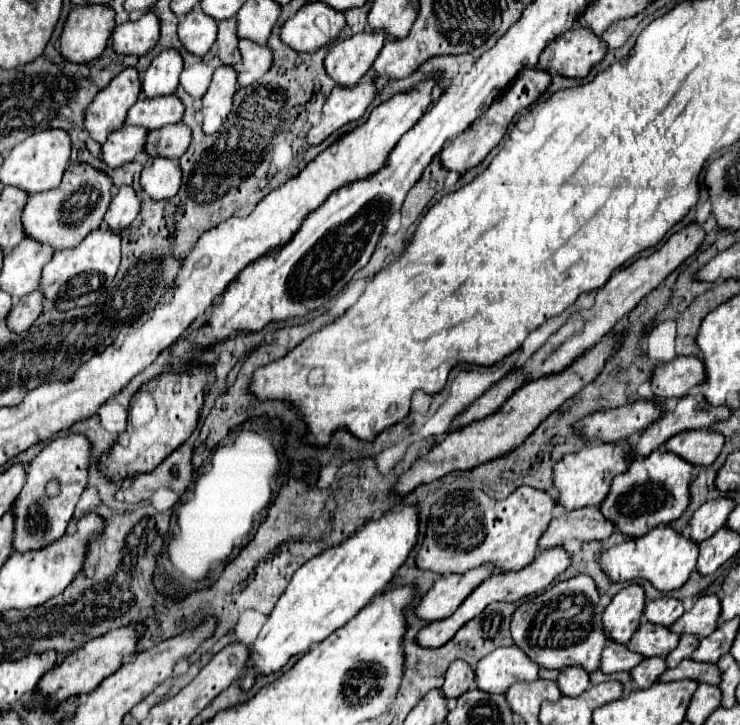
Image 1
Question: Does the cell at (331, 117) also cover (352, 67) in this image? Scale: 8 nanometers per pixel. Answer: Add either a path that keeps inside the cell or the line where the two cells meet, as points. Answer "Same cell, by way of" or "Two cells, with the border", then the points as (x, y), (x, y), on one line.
Two cells, with the border (335, 85), (341, 86), (345, 89), (351, 89), (351, 87), (357, 86), (360, 83), (360, 80), (367, 73), (370, 73)

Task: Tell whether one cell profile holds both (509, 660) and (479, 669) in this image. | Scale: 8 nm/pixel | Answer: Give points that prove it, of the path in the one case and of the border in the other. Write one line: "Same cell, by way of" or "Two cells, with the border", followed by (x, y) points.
Same cell, by way of (506, 662)

